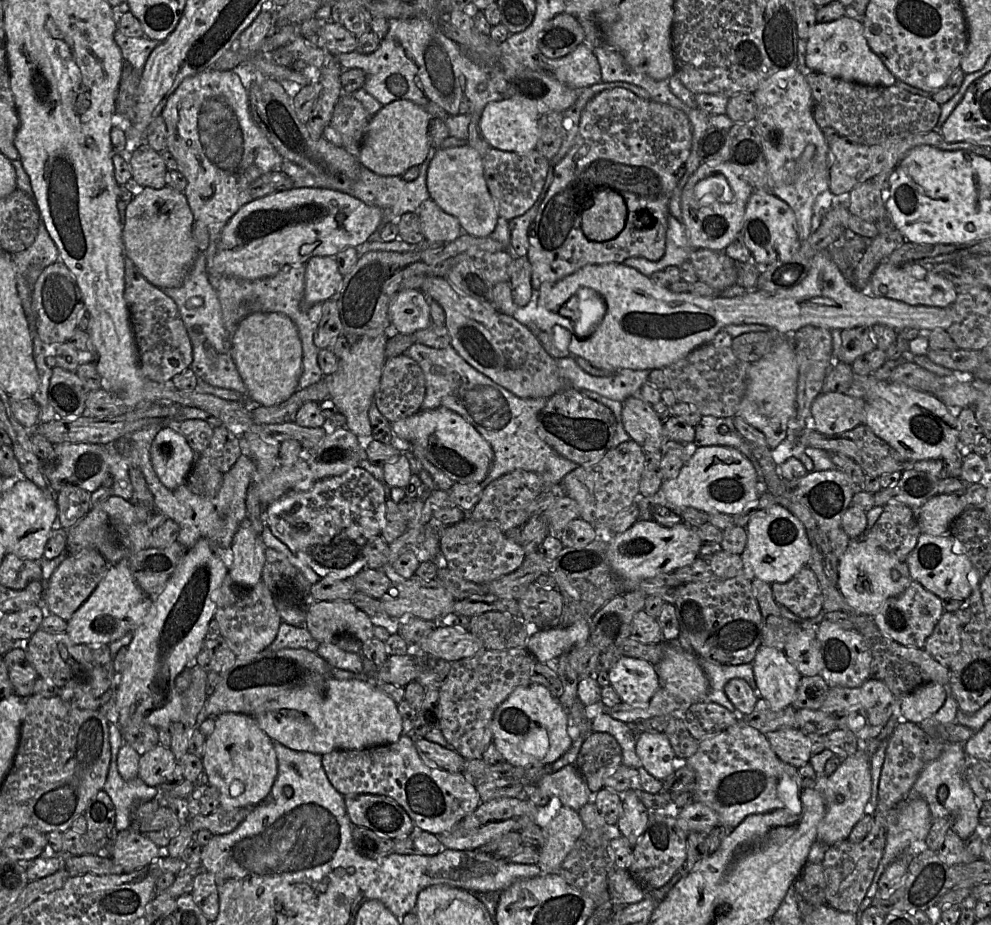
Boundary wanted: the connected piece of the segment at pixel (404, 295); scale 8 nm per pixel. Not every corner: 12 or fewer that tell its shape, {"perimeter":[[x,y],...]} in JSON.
{"perimeter":[[402,290],[390,301],[394,332],[413,334],[432,322],[421,290]]}

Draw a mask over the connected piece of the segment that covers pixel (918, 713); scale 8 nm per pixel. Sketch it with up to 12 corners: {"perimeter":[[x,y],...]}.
{"perimeter":[[927,682],[900,699],[905,720],[925,723],[946,699]]}

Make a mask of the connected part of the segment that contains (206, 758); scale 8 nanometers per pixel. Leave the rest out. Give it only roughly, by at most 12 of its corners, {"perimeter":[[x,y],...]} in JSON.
{"perimeter":[[249,714],[217,716],[201,758],[225,809],[252,807],[278,775]]}

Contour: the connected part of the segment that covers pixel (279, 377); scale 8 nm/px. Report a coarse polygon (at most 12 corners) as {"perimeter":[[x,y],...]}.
{"perimeter":[[249,314],[230,354],[254,406],[298,389],[302,345],[284,314]]}

